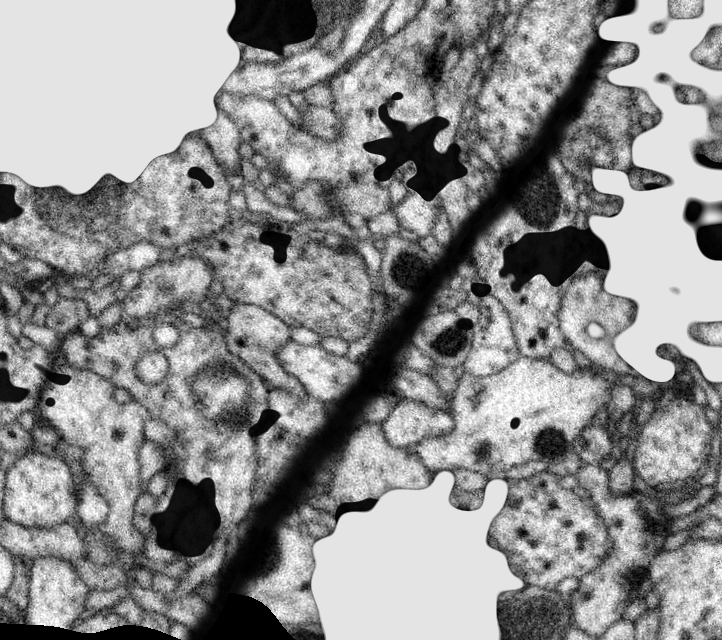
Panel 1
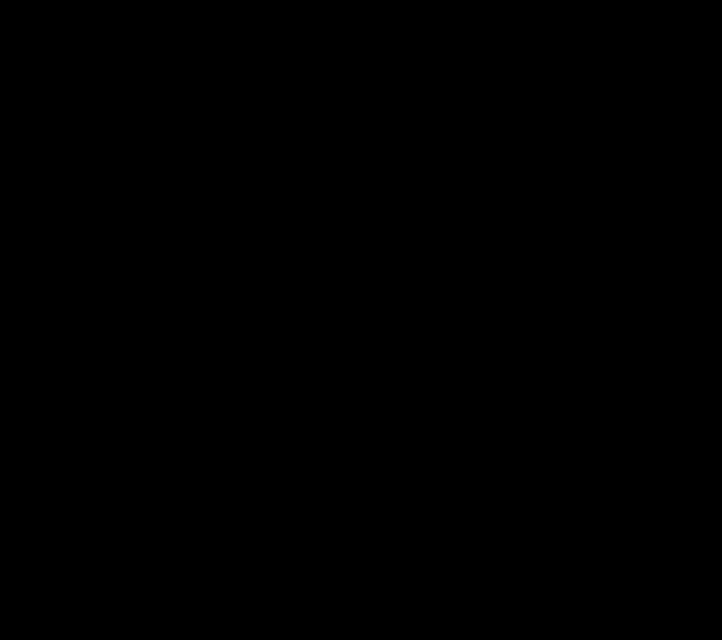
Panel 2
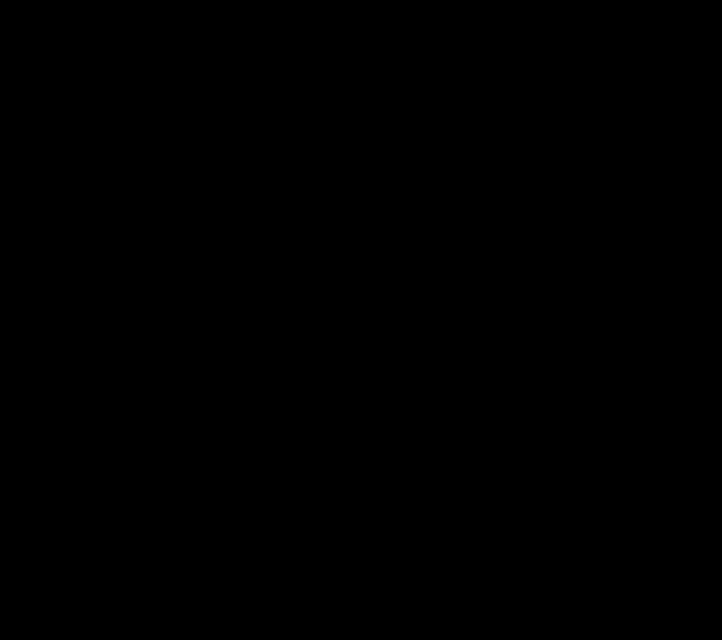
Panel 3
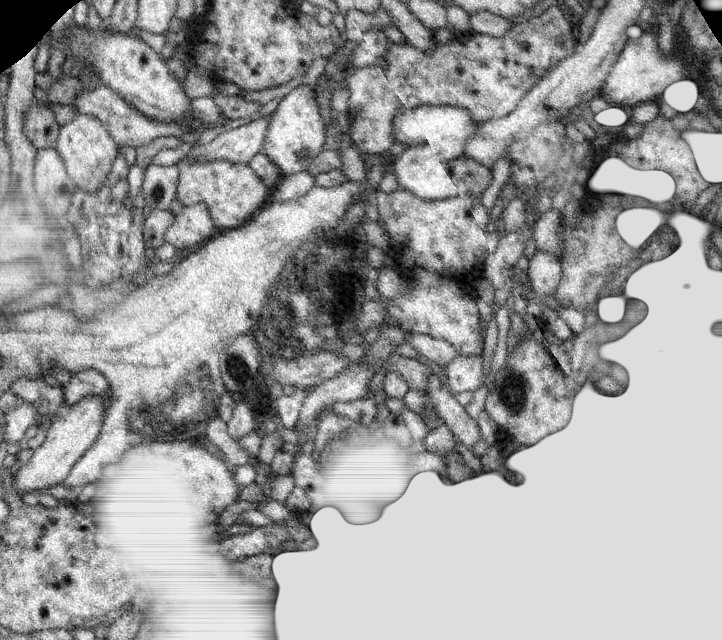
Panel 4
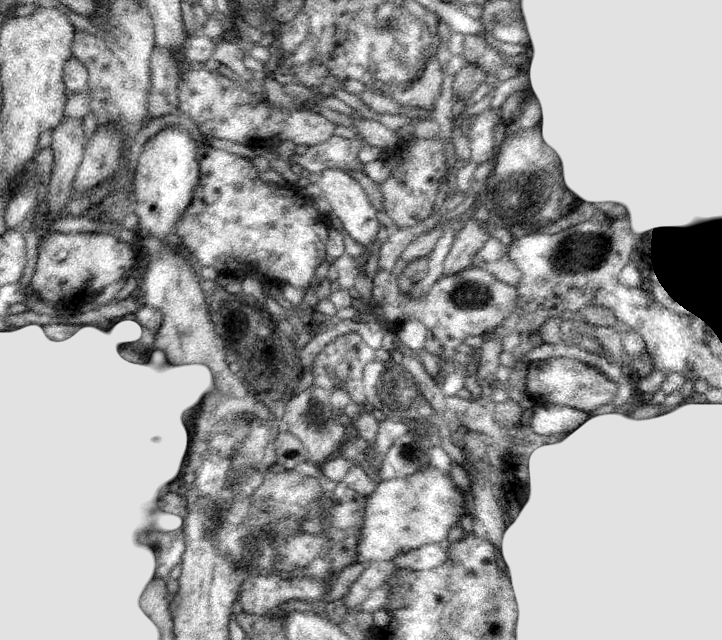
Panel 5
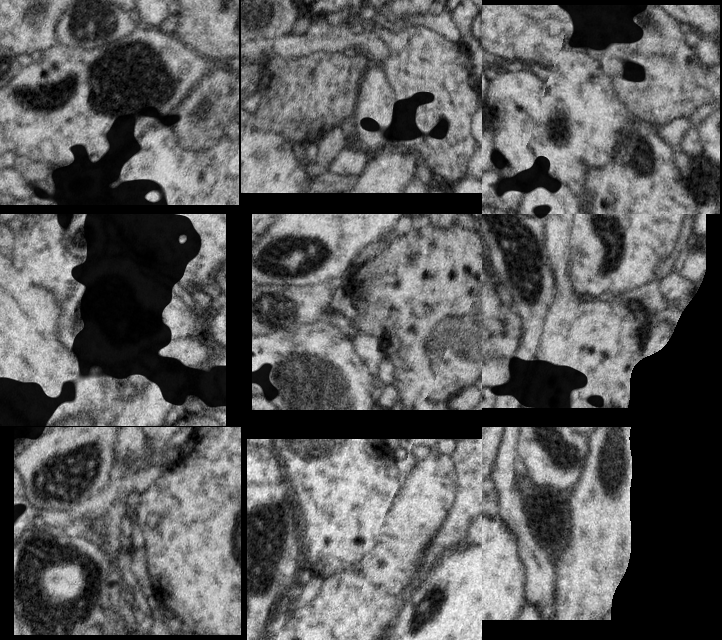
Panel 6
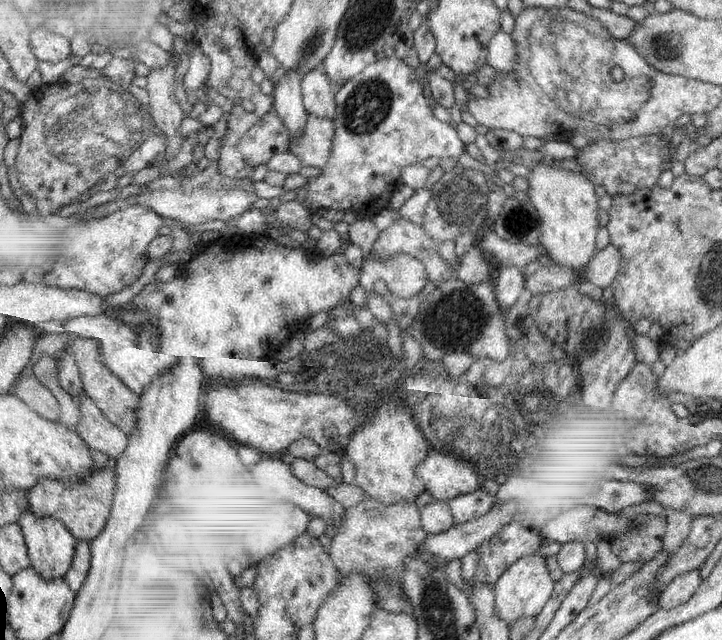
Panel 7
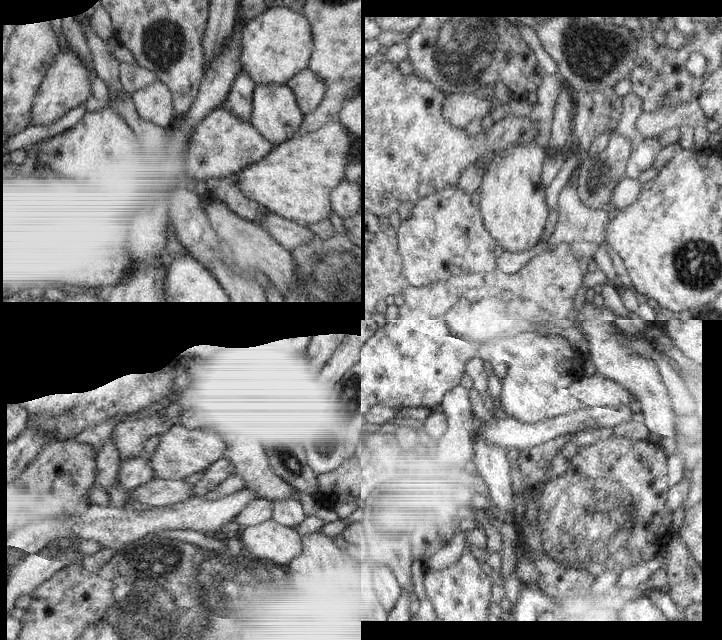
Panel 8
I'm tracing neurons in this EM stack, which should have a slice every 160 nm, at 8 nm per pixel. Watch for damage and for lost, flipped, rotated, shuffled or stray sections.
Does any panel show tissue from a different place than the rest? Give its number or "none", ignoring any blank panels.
6

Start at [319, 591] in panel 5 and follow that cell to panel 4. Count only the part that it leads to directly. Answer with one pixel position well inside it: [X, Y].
[85, 382]

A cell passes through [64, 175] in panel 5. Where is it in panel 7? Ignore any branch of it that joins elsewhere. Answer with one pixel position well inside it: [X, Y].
[98, 433]

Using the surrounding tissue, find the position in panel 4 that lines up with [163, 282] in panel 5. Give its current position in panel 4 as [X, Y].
[364, 181]

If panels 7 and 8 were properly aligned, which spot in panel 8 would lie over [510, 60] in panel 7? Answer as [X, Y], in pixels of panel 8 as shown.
[560, 314]

